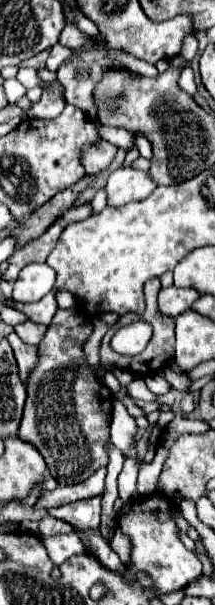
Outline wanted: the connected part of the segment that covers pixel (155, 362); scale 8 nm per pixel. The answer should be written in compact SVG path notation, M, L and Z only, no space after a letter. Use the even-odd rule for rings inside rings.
M159 278L149 280L149 282L145 284L145 306L147 306L145 312L143 312L141 316L137 316L137 314L125 314L125 316L121 316L119 322L117 322L117 328L121 328L121 326L125 326L125 324L129 324L129 322L133 322L133 320L145 320L145 322L149 322L149 324L153 326L153 338L149 340L147 348L145 348L141 354L131 356L131 358L129 358L129 356L113 354L113 350L111 350L111 346L109 346L111 334L107 332L105 338L103 338L103 342L101 342L101 364L113 364L113 360L115 360L115 362L119 362L119 364L117 364L119 368L125 368L125 370L131 370L131 372L139 372L141 376L153 374L155 370L159 370L159 368L165 366L165 356L175 350L175 332L173 332L173 330L175 330L175 320L159 312L159 308L157 308L157 292L159 292L159 290L161 290Z

